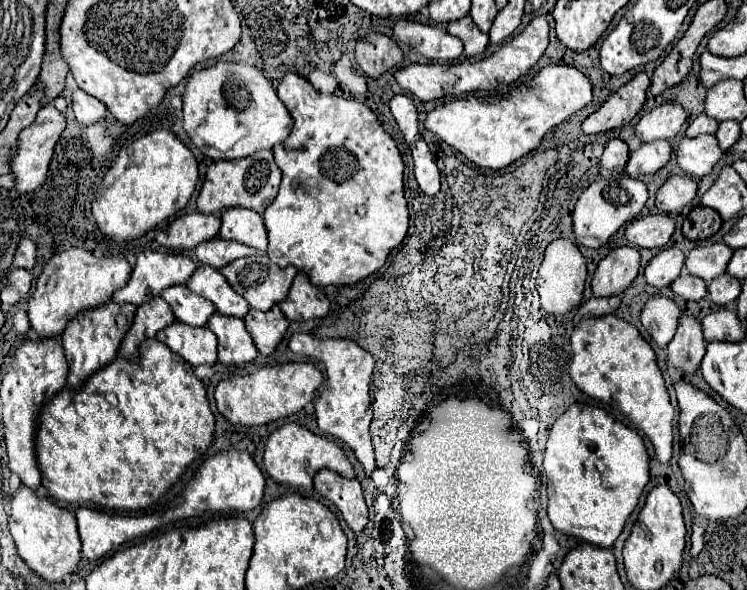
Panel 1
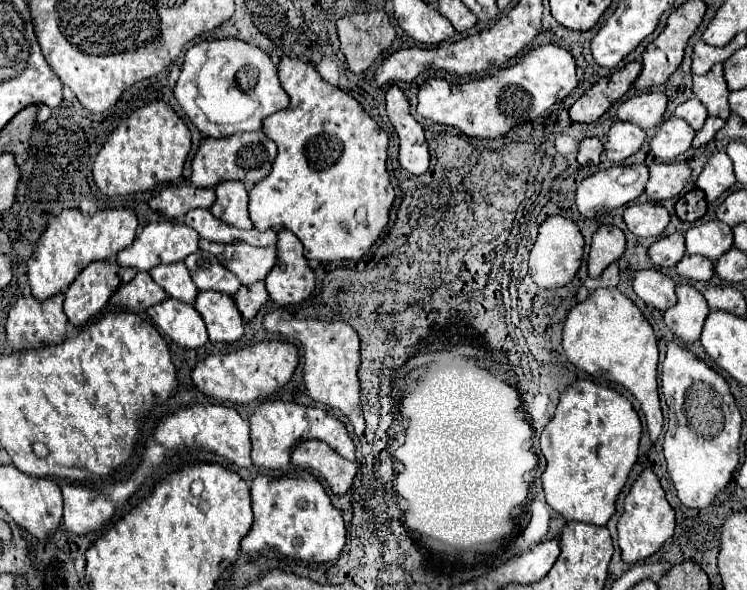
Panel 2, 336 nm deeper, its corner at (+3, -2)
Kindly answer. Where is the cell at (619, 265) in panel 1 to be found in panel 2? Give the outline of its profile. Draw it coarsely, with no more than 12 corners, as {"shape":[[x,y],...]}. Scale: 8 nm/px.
{"shape":[[601,225],[589,251],[589,277],[625,251],[625,235],[619,227]]}

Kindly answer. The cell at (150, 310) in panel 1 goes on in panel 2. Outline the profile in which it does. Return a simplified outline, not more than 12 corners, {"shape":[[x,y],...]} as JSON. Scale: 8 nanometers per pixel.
{"shape":[[139,271],[109,299],[107,309],[147,311],[167,293]]}

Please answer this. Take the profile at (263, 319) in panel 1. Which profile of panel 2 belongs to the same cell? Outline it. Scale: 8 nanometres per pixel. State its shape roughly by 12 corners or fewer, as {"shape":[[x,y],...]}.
{"shape":[[265,281],[241,285],[233,295],[243,319],[249,321],[267,303]]}

